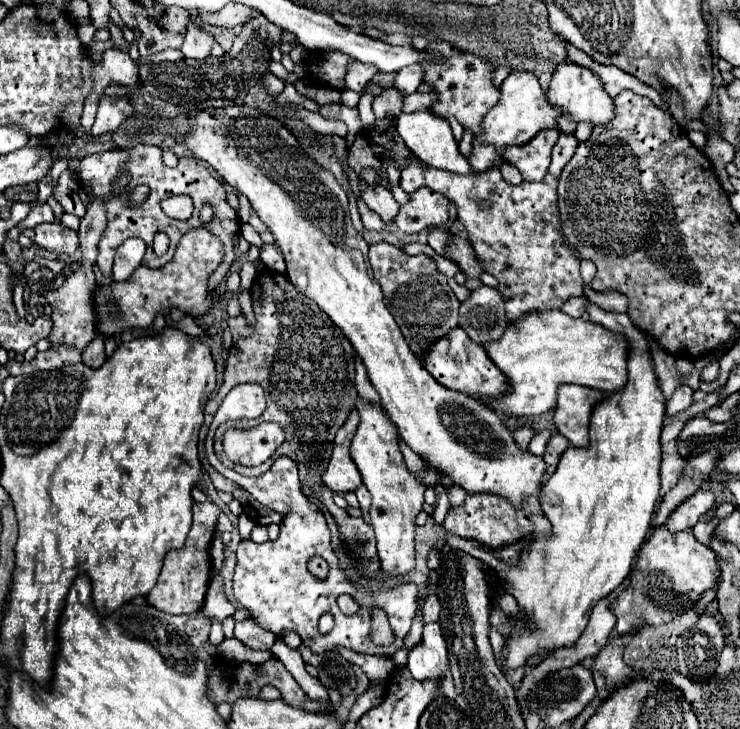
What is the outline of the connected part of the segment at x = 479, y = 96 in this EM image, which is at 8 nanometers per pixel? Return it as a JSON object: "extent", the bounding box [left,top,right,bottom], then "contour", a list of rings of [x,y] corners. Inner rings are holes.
{"extent":[422,50,500,132],"contour":[[[454,50],[454,54],[448,58],[448,68],[444,68],[444,64],[422,64],[424,66],[424,82],[434,86],[434,92],[440,96],[440,102],[436,102],[430,112],[434,116],[454,116],[462,126],[472,128],[474,132],[480,132],[480,120],[486,116],[486,112],[498,102],[500,92],[498,88],[492,86],[492,78],[494,78],[494,70],[490,70],[490,66],[486,66],[480,58],[476,58],[474,54],[468,52],[458,52]]]}

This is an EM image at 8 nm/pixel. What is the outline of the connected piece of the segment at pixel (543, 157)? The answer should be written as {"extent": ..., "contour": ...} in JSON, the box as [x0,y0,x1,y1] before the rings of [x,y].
{"extent":[504,130,558,182],"contour":[[[544,130],[532,138],[526,146],[520,148],[506,148],[504,150],[504,160],[514,164],[524,180],[528,182],[540,182],[550,166],[550,150],[558,140],[558,130]]]}

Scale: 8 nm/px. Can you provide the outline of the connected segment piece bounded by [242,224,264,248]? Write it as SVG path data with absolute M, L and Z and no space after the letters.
M242 224L242 238L248 242L248 244L254 244L254 246L262 246L264 242L262 242L262 238L260 238L260 234L250 226L250 224Z

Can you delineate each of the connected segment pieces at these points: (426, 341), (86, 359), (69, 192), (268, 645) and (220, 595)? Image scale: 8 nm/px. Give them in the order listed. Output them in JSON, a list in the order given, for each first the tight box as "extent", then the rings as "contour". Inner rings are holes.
[{"extent":[368,242,460,360],"contour":[[[374,242],[370,244],[368,258],[370,258],[372,274],[384,290],[386,306],[390,314],[398,322],[400,332],[404,334],[414,356],[422,360],[424,352],[428,352],[436,340],[444,338],[452,328],[458,326],[460,300],[448,286],[446,276],[438,272],[434,258],[426,254],[410,256],[388,242]],[[396,294],[398,298],[394,298]]]},{"extent":[82,338,106,368],"contour":[[[94,338],[88,348],[84,348],[82,352],[82,362],[90,368],[100,368],[104,362],[106,362],[106,356],[104,356],[104,342],[98,338]]]},{"extent":[54,170,86,216],"contour":[[[64,170],[60,180],[58,180],[58,186],[54,190],[54,198],[60,202],[62,210],[68,212],[68,214],[76,214],[76,216],[84,216],[86,208],[84,204],[80,202],[80,196],[78,196],[78,180],[76,176],[70,172],[70,170]]]},{"extent":[234,620,278,652],"contour":[[[244,620],[244,622],[236,622],[236,628],[234,628],[234,636],[248,648],[252,650],[266,650],[270,652],[272,650],[272,644],[278,640],[276,634],[260,628],[256,624],[256,620]]]},{"extent":[204,573,236,622],"contour":[[[221,573],[216,574],[214,579],[210,582],[209,588],[206,594],[206,600],[204,604],[204,612],[206,612],[206,616],[208,618],[218,618],[220,622],[224,620],[224,618],[228,618],[228,616],[234,616],[234,612],[236,612],[236,608],[226,600],[224,597],[224,580],[222,578]]]}]

